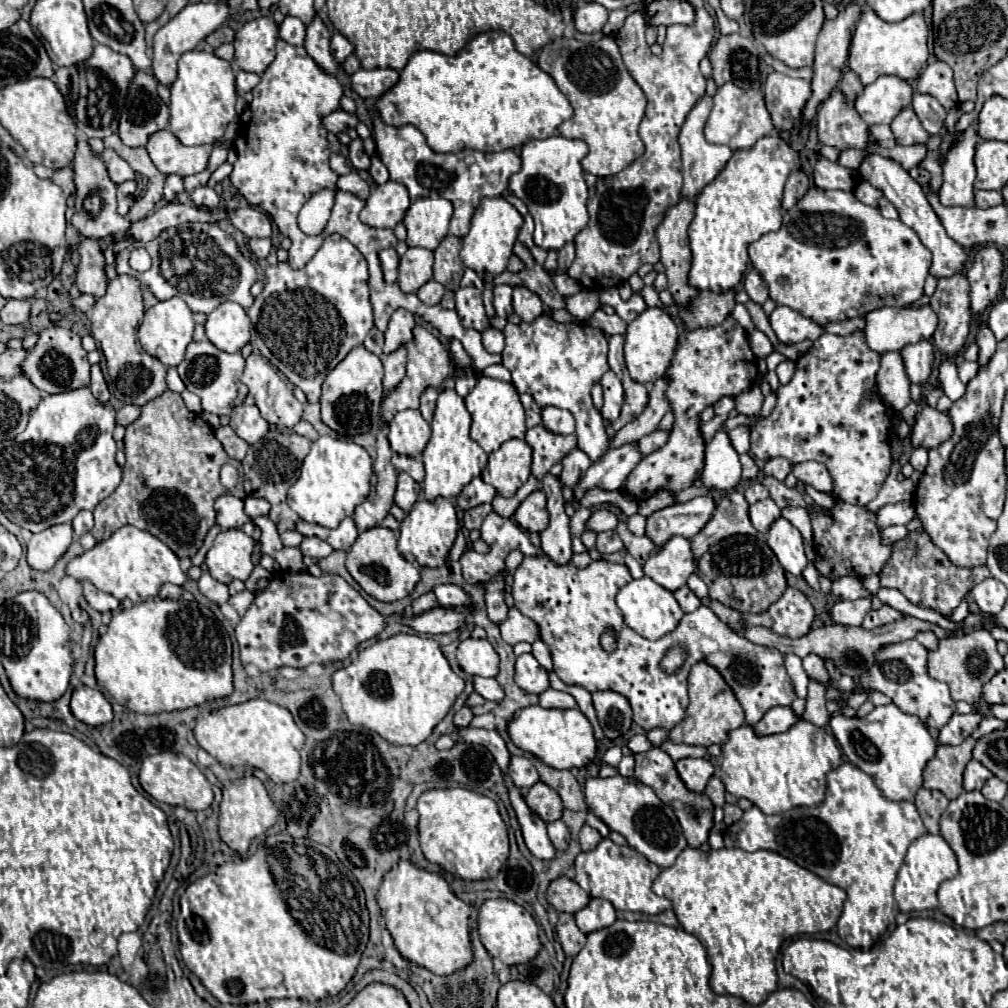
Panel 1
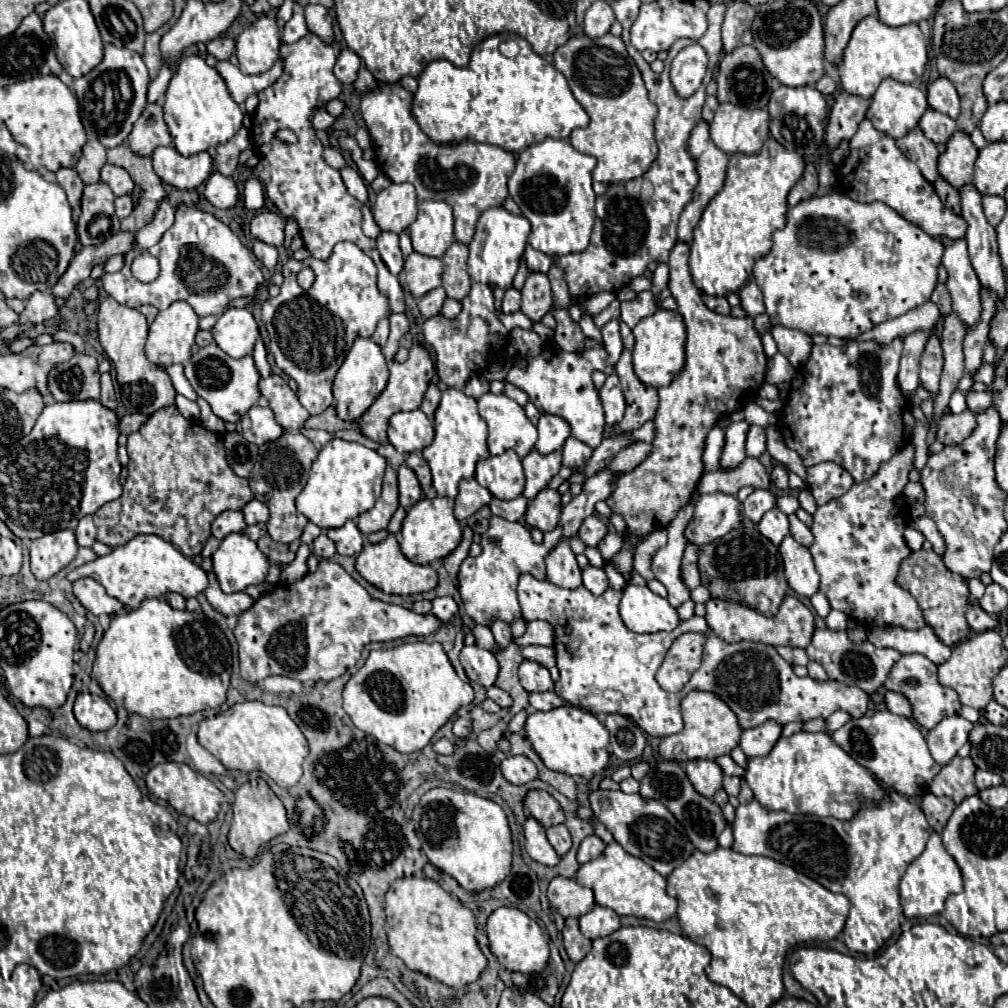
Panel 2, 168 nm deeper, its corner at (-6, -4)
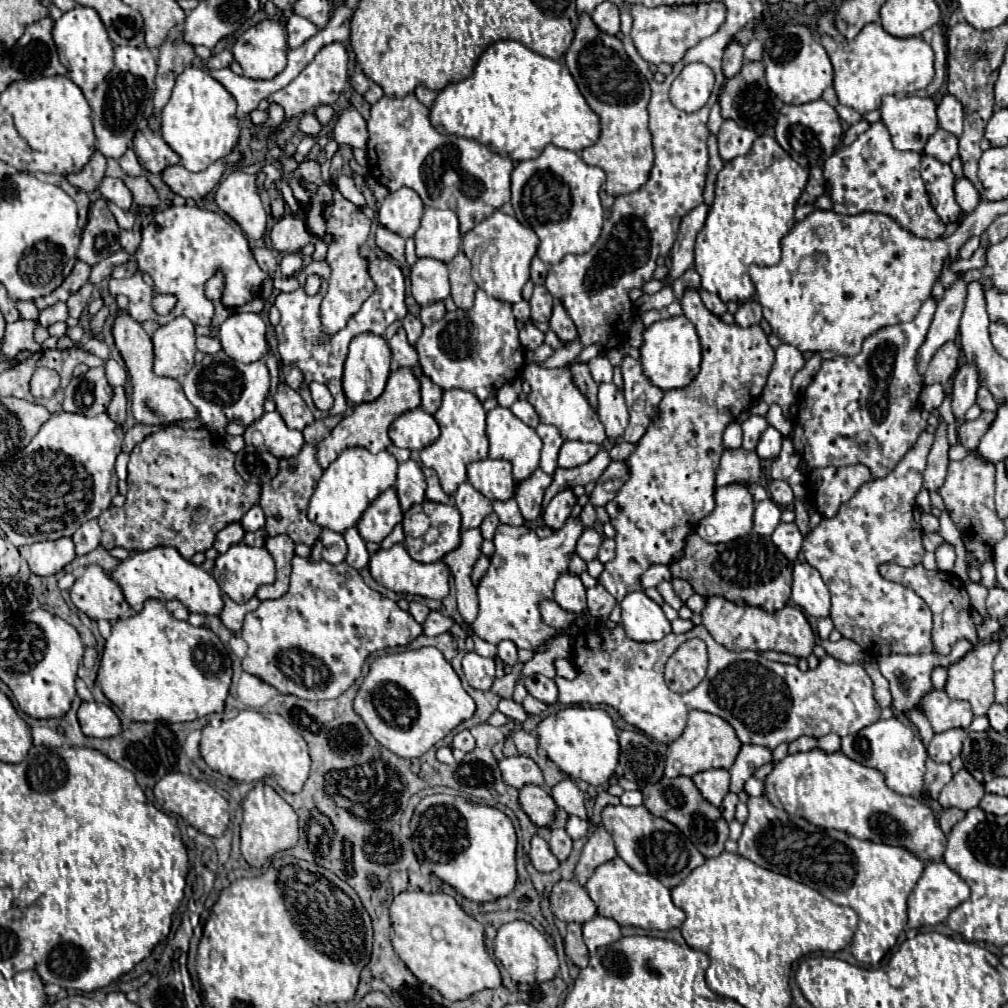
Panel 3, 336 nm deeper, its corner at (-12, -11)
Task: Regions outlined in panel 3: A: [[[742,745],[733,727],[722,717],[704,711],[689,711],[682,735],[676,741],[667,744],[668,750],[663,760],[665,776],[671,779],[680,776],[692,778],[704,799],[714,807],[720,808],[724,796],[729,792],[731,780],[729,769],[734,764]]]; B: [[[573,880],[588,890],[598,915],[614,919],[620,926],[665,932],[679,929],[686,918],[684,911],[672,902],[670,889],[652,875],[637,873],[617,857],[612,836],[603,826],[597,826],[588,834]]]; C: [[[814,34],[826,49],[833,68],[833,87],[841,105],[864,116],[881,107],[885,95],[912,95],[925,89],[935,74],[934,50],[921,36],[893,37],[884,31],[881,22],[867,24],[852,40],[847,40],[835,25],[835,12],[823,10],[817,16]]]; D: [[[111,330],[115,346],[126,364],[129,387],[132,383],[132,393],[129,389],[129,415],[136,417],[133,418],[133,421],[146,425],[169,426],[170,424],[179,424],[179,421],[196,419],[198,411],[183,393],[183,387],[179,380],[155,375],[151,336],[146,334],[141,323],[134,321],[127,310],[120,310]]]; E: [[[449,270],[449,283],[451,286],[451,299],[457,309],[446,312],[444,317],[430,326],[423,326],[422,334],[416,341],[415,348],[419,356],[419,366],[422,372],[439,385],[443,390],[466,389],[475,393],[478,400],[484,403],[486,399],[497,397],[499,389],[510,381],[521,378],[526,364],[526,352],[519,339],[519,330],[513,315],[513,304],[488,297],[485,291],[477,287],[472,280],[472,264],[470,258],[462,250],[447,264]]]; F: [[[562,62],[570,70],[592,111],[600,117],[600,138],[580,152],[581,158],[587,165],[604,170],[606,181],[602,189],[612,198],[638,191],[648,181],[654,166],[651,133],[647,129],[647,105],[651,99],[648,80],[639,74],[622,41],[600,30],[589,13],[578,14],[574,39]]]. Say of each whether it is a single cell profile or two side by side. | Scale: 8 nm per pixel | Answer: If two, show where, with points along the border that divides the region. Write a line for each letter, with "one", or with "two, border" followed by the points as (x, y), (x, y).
A: two, border (728, 770), (721, 767), (710, 768), (696, 772), (690, 777)
B: two, border (616, 855), (614, 858), (603, 862), (587, 878), (585, 885)
C: one
D: one
E: two, border (478, 287), (474, 293), (473, 303), (467, 309), (457, 308)
F: one

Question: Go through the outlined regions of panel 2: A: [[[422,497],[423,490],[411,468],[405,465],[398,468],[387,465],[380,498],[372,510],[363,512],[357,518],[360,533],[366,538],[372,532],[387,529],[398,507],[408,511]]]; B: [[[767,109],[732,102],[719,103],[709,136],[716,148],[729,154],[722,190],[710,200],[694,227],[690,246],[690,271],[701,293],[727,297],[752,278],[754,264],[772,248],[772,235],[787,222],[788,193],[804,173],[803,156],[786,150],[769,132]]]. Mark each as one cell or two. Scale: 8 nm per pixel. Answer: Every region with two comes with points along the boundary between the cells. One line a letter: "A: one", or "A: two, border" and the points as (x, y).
A: two, border (397, 468), (397, 487), (399, 506)
B: two, border (770, 137), (753, 154), (736, 152), (729, 155)

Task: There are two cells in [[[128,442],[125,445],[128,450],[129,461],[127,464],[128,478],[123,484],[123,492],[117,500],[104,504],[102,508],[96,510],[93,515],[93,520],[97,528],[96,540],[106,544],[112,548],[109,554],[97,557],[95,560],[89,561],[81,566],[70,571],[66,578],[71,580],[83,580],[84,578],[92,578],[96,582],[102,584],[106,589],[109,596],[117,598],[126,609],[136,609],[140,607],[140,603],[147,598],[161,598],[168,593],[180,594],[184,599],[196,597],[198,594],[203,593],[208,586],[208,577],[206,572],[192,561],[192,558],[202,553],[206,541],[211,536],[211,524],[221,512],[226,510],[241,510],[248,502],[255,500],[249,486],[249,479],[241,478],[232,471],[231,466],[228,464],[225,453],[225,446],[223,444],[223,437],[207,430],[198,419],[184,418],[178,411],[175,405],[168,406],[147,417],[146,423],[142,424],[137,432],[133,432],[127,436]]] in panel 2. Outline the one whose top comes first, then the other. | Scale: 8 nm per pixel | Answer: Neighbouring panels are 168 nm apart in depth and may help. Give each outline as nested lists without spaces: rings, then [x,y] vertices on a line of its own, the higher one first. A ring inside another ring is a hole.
[[[175,405],[152,413],[137,432],[127,437],[128,478],[123,484],[123,492],[120,498],[104,504],[93,515],[96,540],[109,548],[121,546],[138,534],[154,534],[192,559],[202,553],[211,536],[211,524],[221,512],[241,510],[255,500],[249,479],[237,476],[228,464],[223,437],[207,430],[198,419],[184,418]]]
[[[138,534],[109,554],[97,557],[70,571],[66,578],[83,580],[92,578],[102,584],[109,596],[117,598],[126,609],[136,609],[147,598],[161,598],[168,593],[180,594],[184,599],[196,597],[208,586],[206,572],[178,549],[154,534]]]

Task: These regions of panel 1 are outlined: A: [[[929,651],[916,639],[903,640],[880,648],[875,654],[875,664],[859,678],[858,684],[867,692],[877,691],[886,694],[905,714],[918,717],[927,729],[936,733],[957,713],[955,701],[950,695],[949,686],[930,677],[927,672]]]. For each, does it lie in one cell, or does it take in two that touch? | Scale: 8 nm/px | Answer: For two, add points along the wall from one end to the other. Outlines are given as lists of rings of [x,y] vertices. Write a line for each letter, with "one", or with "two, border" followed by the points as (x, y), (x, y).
A: one

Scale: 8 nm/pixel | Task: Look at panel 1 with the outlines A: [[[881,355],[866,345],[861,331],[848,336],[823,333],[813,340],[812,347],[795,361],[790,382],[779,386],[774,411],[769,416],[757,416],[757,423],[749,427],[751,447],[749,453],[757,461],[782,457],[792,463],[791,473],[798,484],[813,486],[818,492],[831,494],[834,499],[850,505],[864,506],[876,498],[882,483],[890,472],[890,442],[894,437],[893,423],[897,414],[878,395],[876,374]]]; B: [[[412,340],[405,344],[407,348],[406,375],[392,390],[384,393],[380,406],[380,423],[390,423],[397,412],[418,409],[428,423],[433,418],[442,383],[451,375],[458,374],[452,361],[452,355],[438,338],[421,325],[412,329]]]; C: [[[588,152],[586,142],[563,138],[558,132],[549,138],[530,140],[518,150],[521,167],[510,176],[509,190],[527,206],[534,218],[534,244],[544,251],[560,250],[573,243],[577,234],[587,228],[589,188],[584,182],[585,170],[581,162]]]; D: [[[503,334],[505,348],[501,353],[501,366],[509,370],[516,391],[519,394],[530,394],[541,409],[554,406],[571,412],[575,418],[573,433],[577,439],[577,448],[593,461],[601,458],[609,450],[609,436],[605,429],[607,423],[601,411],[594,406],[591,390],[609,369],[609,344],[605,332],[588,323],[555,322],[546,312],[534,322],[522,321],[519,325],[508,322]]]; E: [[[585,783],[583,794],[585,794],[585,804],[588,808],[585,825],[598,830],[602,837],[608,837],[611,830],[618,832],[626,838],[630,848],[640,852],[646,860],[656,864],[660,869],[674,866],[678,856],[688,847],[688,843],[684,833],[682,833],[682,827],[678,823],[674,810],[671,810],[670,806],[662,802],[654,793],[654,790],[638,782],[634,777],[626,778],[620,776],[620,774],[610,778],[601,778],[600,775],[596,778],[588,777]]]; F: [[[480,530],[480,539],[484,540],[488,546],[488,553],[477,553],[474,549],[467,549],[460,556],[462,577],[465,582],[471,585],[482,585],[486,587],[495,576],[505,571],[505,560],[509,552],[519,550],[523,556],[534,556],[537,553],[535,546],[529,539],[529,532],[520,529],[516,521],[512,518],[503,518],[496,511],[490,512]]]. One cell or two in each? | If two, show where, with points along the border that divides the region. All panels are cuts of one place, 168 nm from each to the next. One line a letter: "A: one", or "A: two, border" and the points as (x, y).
A: two, border (793, 465), (809, 459), (820, 461), (833, 478), (831, 493)
B: two, border (439, 388), (430, 385), (419, 396), (418, 408)
C: one
D: one
E: two, border (588, 811), (591, 811), (610, 830)
F: one

